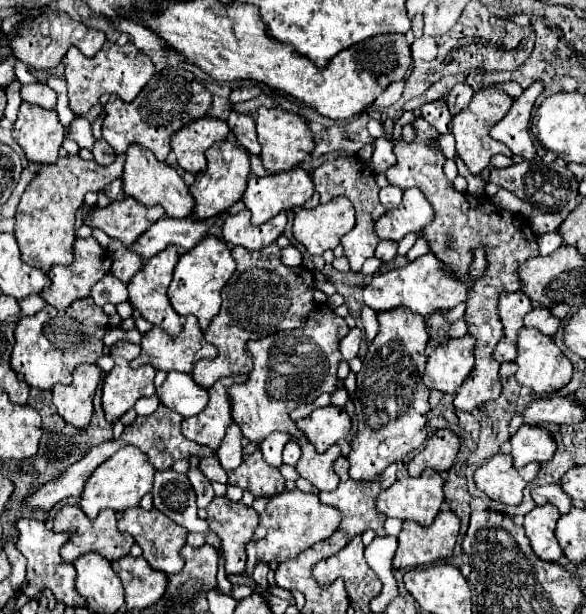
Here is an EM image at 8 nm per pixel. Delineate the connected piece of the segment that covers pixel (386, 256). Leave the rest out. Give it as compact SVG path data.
M379 241L377 249L375 249L375 257L381 259L383 263L389 263L397 253L397 243L393 241Z

